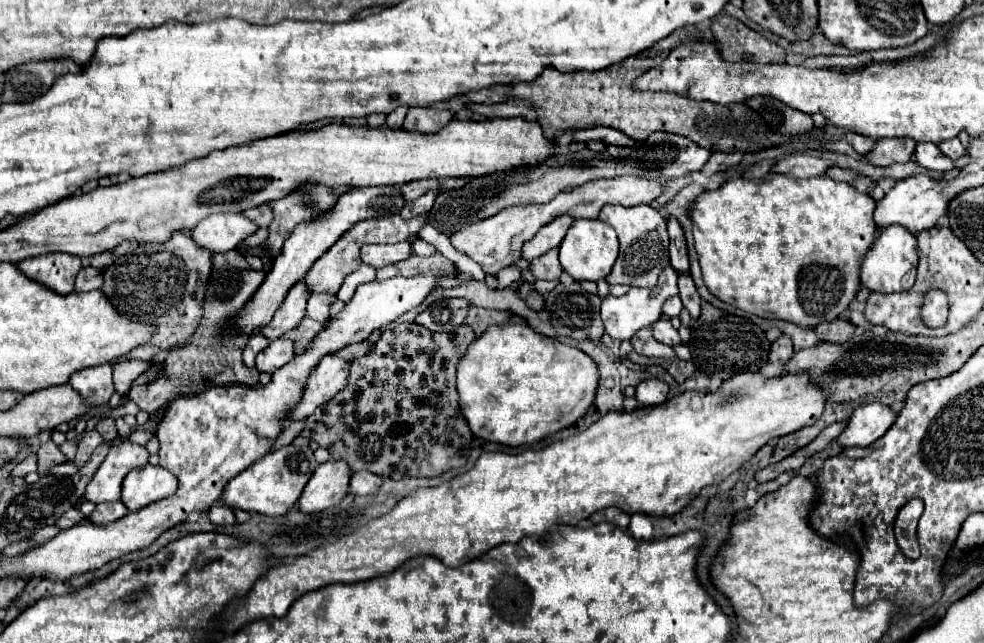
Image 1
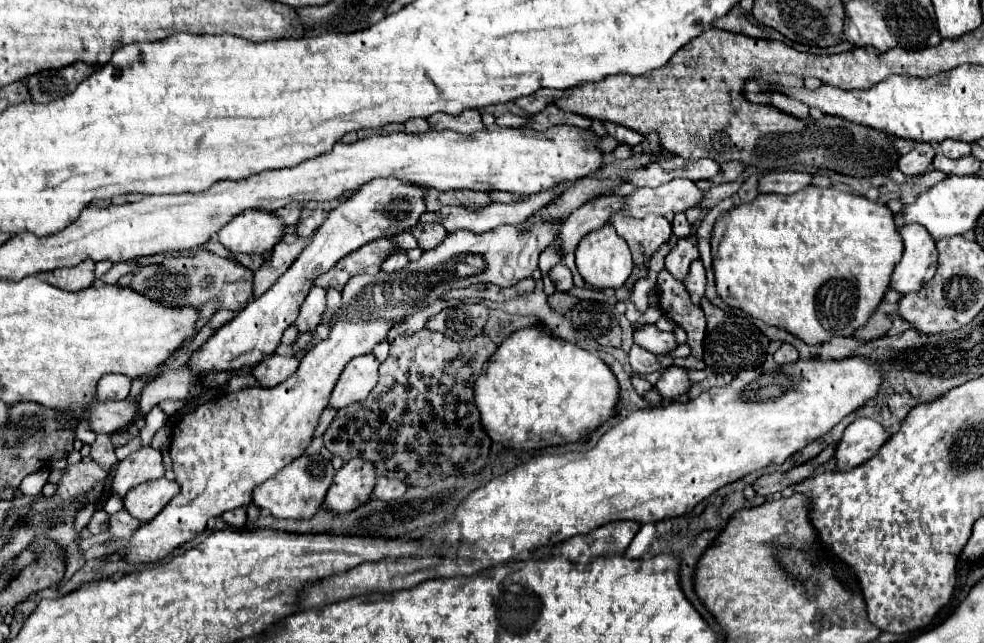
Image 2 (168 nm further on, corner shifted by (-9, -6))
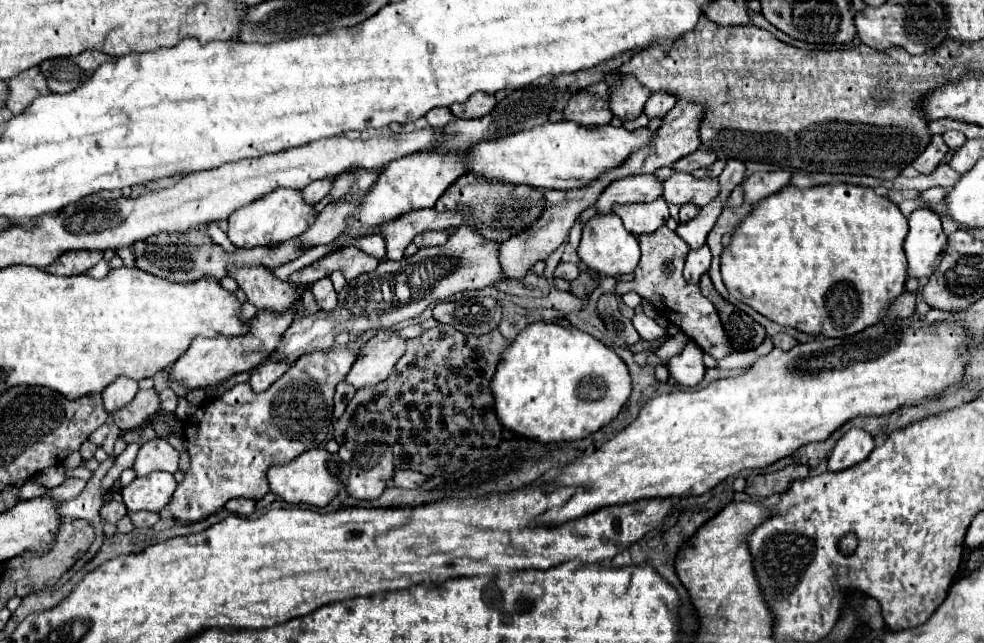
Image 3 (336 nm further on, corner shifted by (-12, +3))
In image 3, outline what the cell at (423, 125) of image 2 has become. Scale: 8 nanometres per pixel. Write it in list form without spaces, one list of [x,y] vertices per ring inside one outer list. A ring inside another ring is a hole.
[[[432,109],[426,113],[426,121],[430,127],[444,127],[454,121],[454,115],[448,109]]]

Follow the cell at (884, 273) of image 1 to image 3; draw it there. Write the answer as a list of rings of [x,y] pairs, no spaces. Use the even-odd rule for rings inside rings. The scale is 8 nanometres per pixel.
[[[916,209],[910,217],[910,231],[904,241],[908,257],[910,277],[930,277],[935,271],[939,258],[946,247],[946,235],[940,225],[940,217],[930,209]]]

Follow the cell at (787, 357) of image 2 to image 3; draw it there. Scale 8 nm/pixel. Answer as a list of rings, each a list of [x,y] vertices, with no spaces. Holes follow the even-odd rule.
[[[778,333],[778,335],[774,335],[772,339],[774,339],[774,345],[780,347],[780,349],[784,349],[784,351],[790,351],[790,349],[798,343],[798,341],[796,341],[792,335],[788,335],[788,333]]]

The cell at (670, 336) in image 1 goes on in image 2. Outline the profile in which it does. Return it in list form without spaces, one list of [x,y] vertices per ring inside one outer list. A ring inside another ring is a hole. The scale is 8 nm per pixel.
[[[641,326],[633,334],[633,342],[653,354],[667,354],[675,344],[675,336],[671,332],[659,332],[657,326]]]

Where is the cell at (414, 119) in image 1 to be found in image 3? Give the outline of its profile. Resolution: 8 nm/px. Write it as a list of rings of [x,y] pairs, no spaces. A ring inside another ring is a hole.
[[[474,93],[468,101],[450,105],[450,111],[454,113],[456,119],[476,119],[476,117],[484,117],[486,113],[490,113],[494,109],[494,105],[496,105],[496,101],[492,95]]]

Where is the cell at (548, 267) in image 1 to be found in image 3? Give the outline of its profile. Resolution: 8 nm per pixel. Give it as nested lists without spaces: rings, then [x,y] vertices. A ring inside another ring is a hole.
[[[558,263],[558,267],[556,267],[556,277],[562,277],[562,279],[566,279],[566,281],[574,281],[576,277],[578,277],[578,267],[574,265],[574,263]]]

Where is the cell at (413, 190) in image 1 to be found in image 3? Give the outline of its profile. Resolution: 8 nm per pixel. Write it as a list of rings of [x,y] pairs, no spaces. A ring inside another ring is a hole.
[[[472,173],[458,177],[458,181],[454,181],[434,205],[436,211],[454,209],[454,211],[468,213],[468,221],[474,227],[478,227],[478,231],[486,239],[494,239],[494,241],[506,241],[512,235],[516,235],[518,229],[522,231],[528,225],[532,225],[544,207],[546,201],[542,199],[542,193],[534,187],[500,183],[500,181],[484,181],[480,177],[474,177]]]

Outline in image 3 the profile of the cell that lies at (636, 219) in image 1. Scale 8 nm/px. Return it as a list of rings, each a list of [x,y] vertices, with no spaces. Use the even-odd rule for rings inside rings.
[[[656,199],[652,203],[636,203],[636,205],[614,205],[612,209],[618,217],[622,217],[624,227],[632,235],[644,235],[654,233],[658,227],[666,223],[668,205],[662,199]]]

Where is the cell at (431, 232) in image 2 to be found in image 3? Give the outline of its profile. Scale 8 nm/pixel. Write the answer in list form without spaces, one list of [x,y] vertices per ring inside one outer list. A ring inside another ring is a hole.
[[[424,231],[414,237],[414,243],[418,247],[432,247],[432,245],[444,245],[448,239],[446,231]]]

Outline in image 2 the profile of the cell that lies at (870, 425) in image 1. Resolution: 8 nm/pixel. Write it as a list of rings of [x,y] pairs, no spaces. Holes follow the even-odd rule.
[[[857,418],[851,422],[835,450],[835,462],[841,472],[853,470],[873,458],[881,444],[887,440],[885,428],[871,418]]]

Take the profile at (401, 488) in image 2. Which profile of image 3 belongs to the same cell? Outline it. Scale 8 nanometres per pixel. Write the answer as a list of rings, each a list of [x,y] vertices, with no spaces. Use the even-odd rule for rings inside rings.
[[[396,471],[392,477],[392,483],[402,489],[414,489],[424,481],[426,481],[426,475],[416,473],[416,471]]]

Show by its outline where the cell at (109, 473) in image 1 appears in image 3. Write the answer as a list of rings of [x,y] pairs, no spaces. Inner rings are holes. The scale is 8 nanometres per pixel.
[[[156,437],[152,441],[146,441],[140,447],[132,469],[136,471],[138,477],[150,475],[152,471],[176,473],[176,469],[178,469],[178,451],[170,443],[166,443],[164,439]]]

